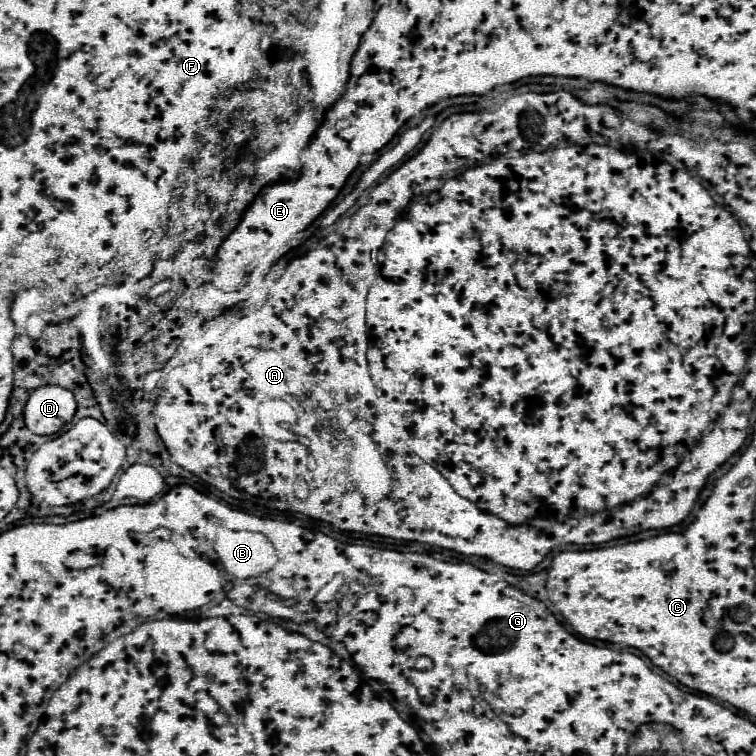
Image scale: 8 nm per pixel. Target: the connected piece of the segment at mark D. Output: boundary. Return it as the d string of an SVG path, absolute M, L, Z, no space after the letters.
M40 386L24 406L24 420L34 434L54 434L74 418L74 412L72 392L60 386Z

